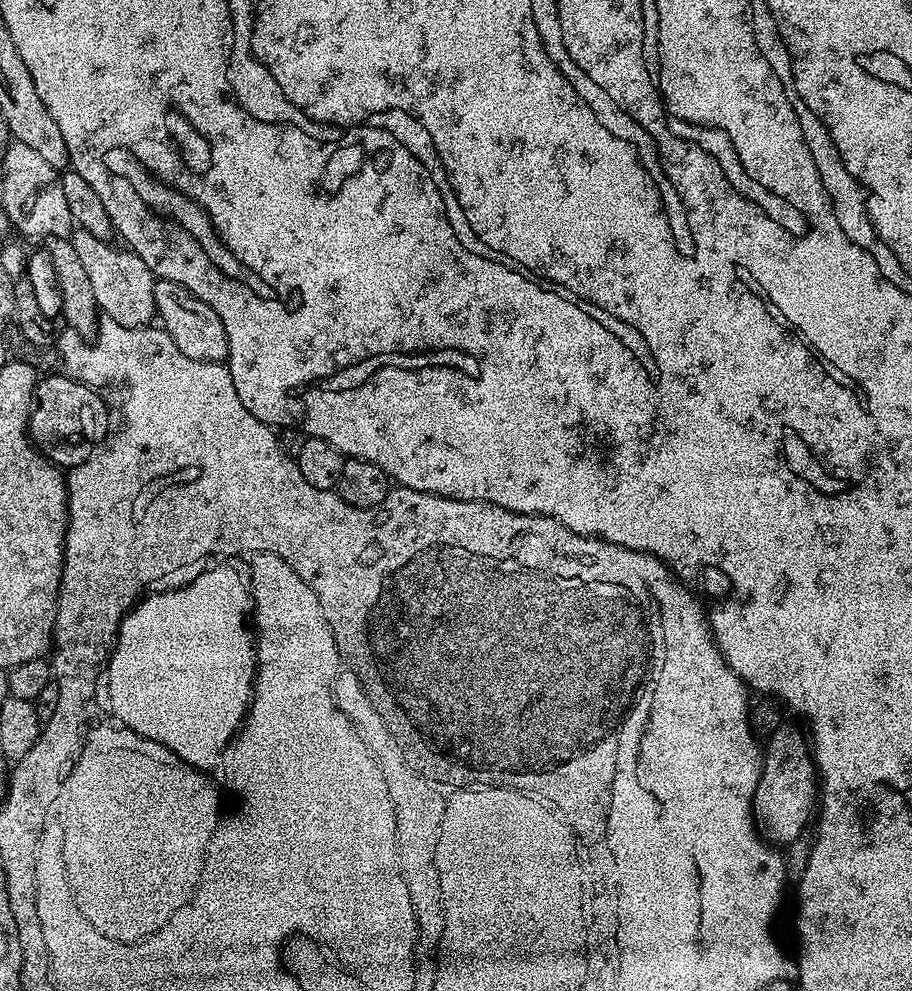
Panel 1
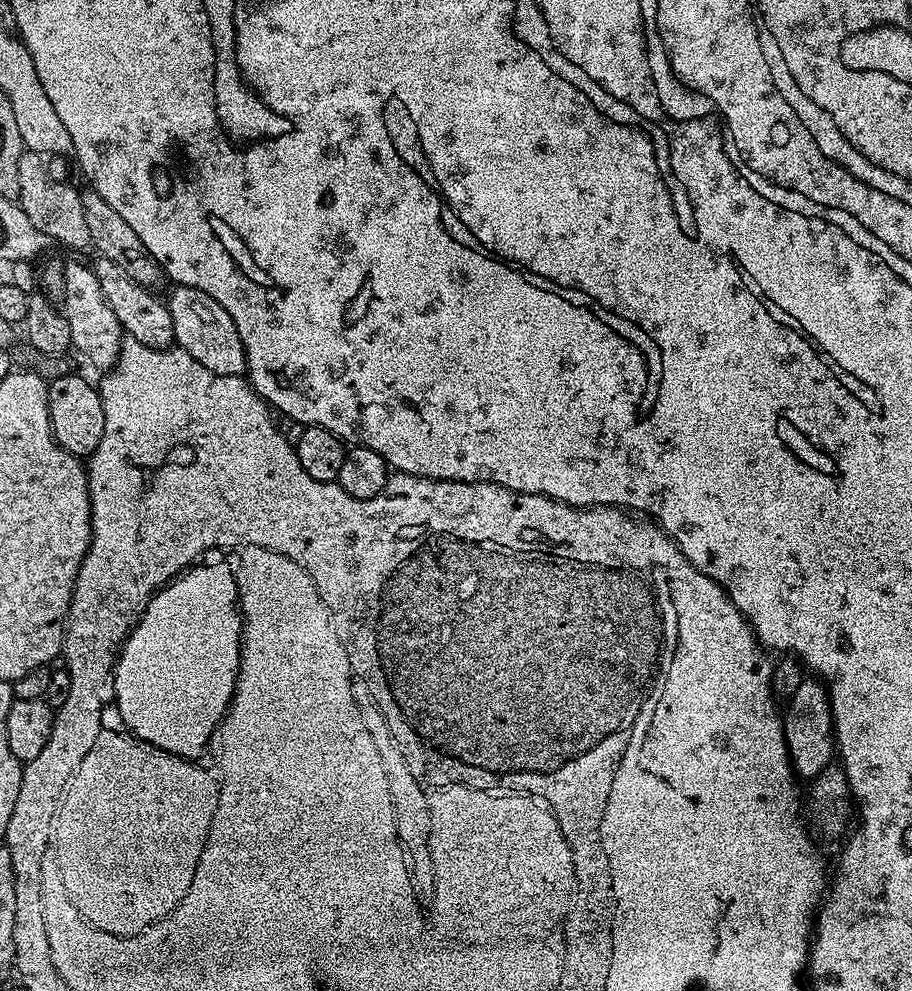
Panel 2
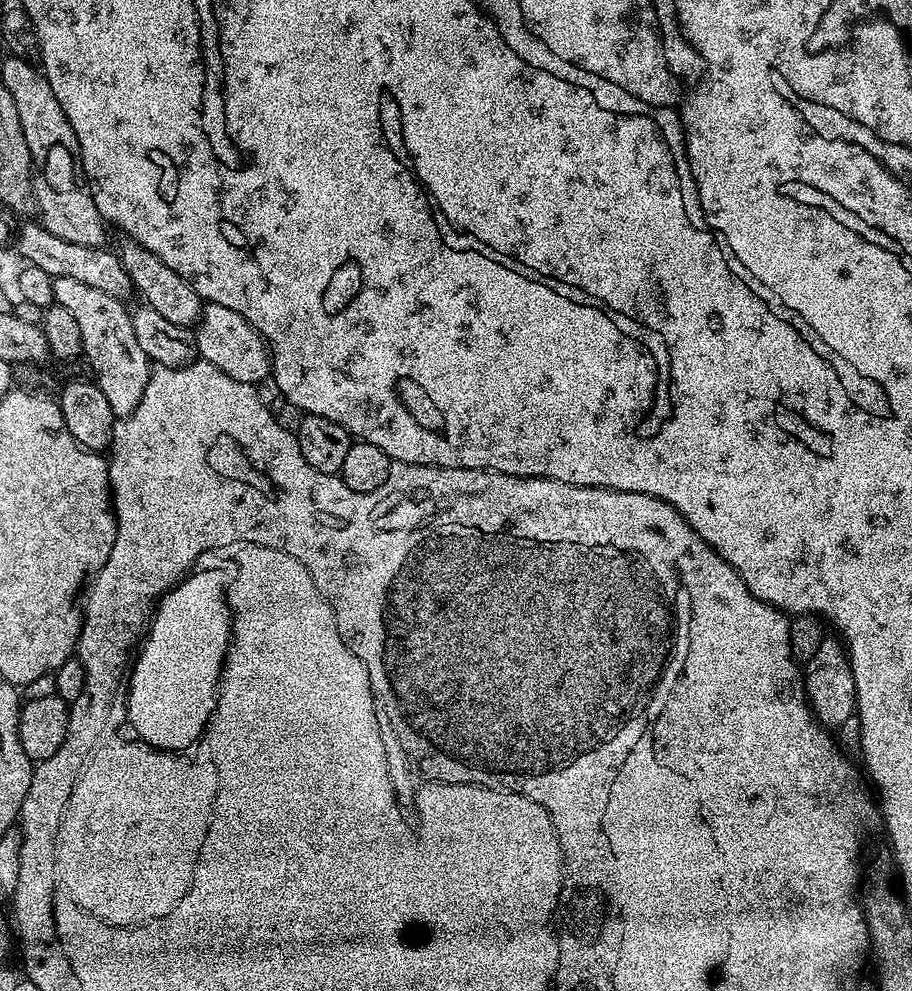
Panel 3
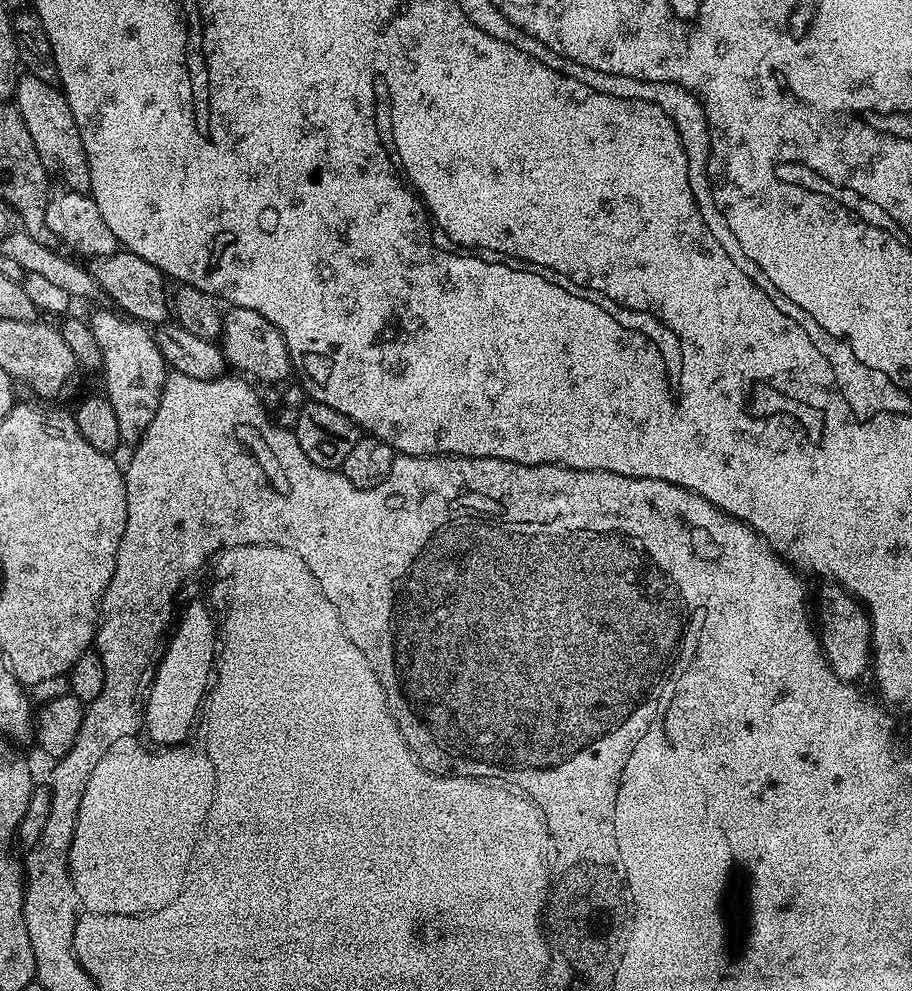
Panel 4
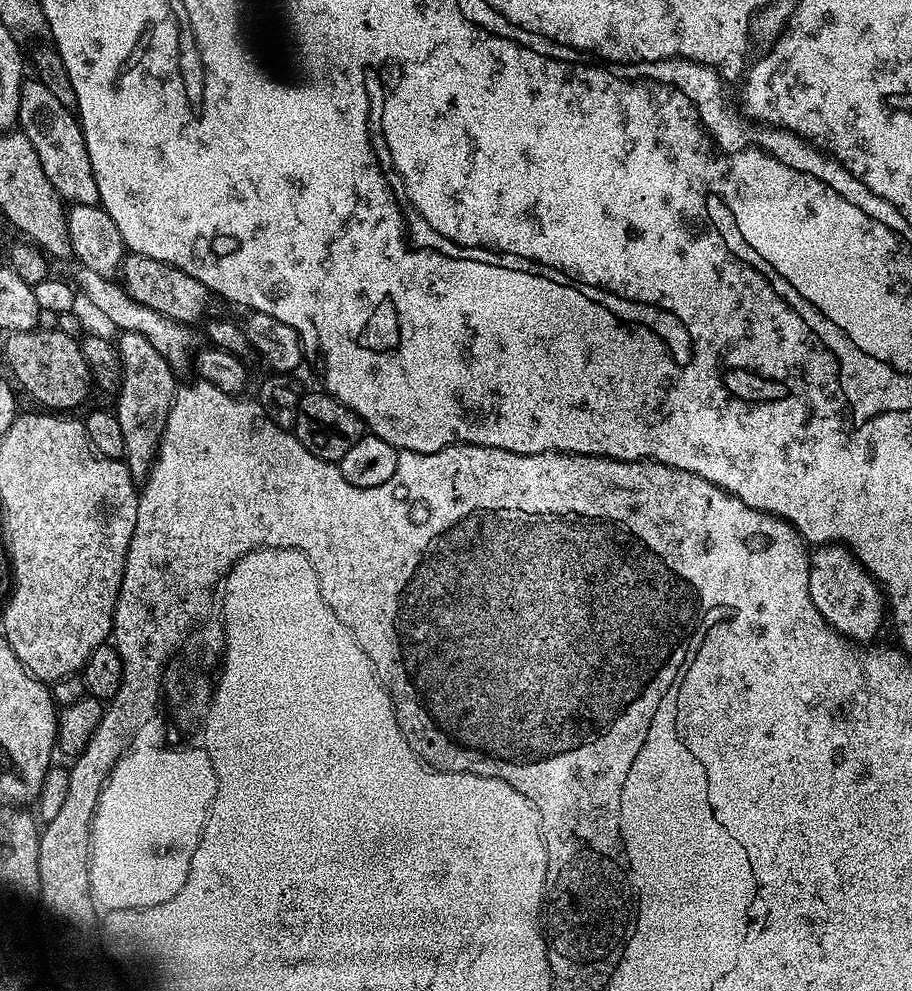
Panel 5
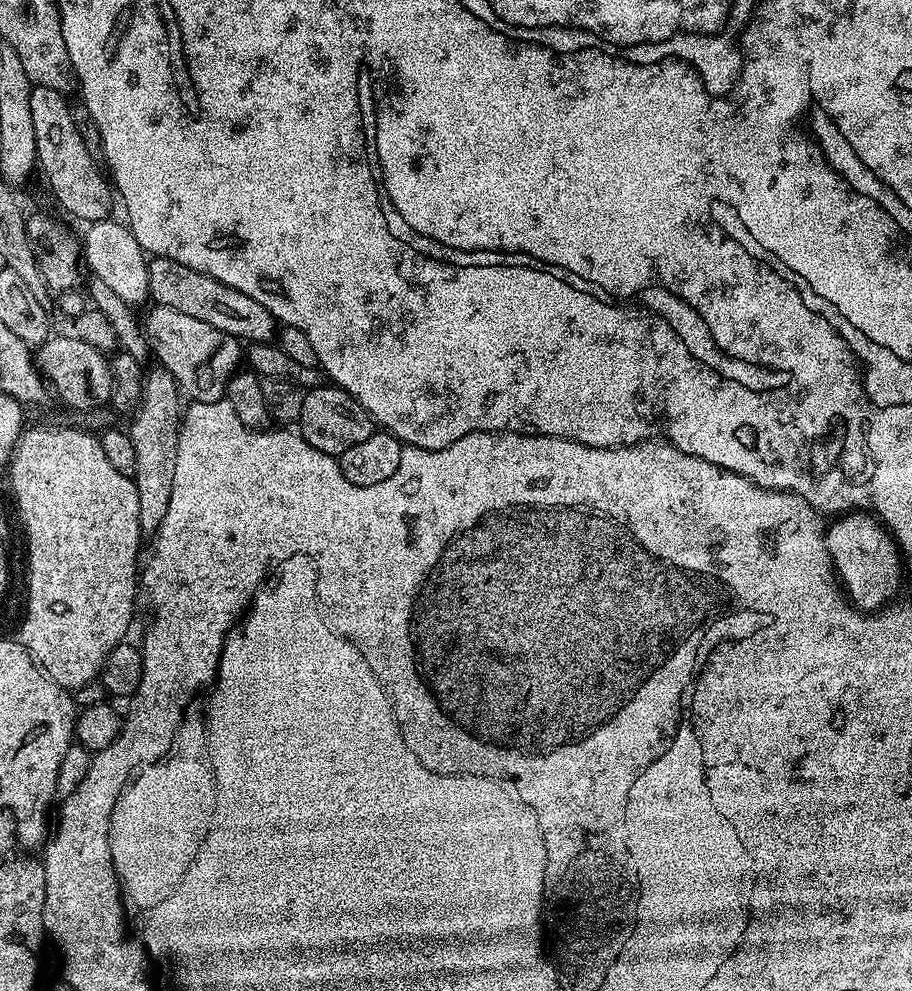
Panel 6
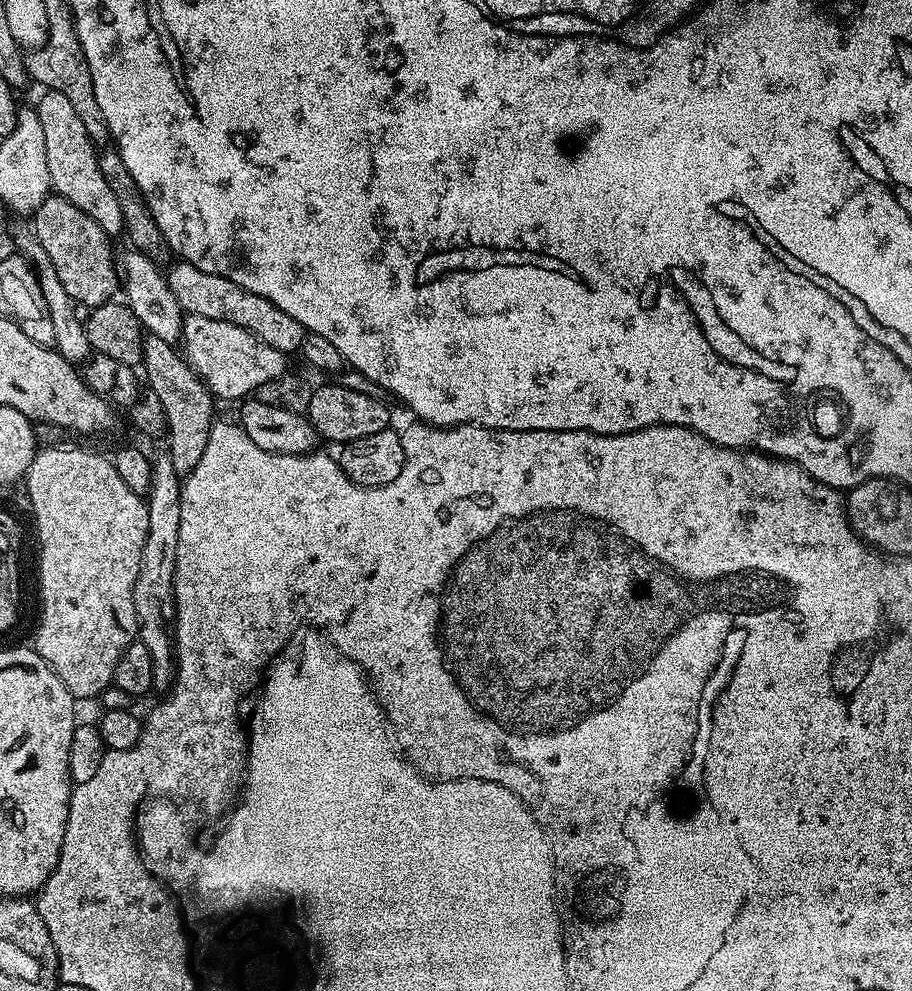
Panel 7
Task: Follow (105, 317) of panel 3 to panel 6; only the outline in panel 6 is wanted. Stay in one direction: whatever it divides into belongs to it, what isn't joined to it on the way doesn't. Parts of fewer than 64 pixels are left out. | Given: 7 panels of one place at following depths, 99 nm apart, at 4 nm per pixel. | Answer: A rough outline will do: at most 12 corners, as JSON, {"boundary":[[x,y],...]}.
{"boundary":[[147,369],[131,413],[140,531],[170,506],[182,393]]}

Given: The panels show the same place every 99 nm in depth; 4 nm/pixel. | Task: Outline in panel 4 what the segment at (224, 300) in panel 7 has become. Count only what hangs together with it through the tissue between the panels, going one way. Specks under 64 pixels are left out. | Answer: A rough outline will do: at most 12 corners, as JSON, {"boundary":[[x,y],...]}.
{"boundary":[[138,254],[93,259],[97,289],[149,326],[169,319],[166,277]]}

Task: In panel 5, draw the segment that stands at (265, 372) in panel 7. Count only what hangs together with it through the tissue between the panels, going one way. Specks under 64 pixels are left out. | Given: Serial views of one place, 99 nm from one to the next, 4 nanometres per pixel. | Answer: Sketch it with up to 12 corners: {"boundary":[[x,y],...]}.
{"boundary":[[81,266],[74,284],[117,330],[142,334],[173,372],[194,360],[193,329]]}

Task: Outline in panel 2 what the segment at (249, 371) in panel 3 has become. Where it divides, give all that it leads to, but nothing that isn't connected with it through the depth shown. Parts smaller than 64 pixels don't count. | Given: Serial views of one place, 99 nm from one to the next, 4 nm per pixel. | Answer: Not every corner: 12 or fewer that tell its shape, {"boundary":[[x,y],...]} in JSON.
{"boundary":[[210,294],[166,296],[173,341],[214,374],[248,371],[234,318]]}

